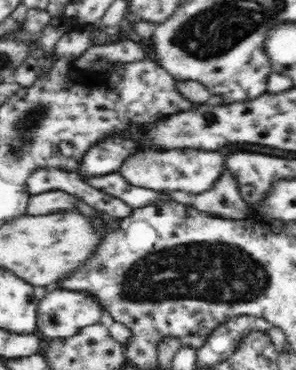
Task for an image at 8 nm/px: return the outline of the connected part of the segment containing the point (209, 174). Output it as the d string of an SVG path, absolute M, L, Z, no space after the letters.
M146 148L128 156L117 172L132 186L160 192L181 190L200 194L208 190L224 172L224 156L220 152L210 150L166 149L166 152L156 152L156 149Z

